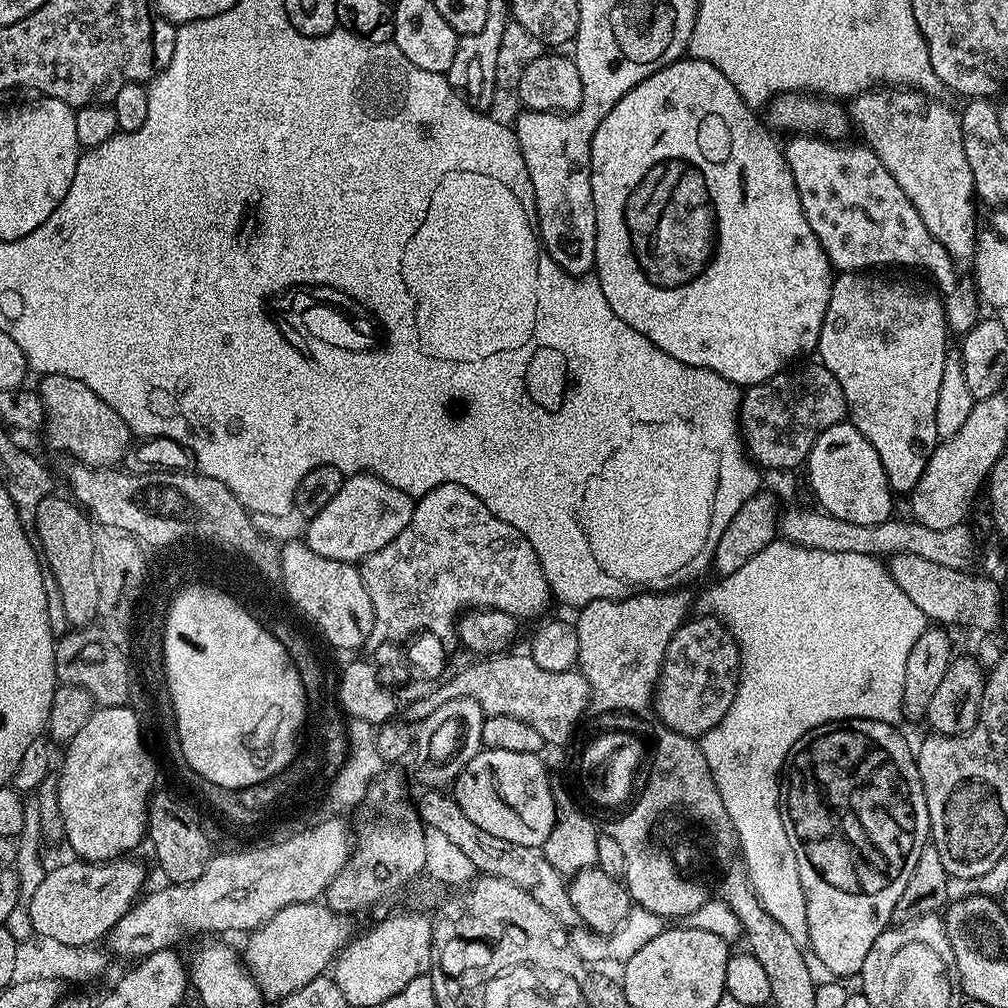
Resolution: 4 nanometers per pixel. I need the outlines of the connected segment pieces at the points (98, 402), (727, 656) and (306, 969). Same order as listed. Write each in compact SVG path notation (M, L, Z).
M62 374L44 376L41 381L38 391L44 404L45 418L42 432L48 435L48 444L54 451L65 452L73 461L88 464L92 468L115 468L127 452L129 455L134 440L131 430L114 410L110 410L110 406L106 406L106 402L102 402L102 398L98 398L98 394L94 394L94 390L90 390L90 386L78 382L78 378L66 378Z
M703 615L697 620L685 620L674 638L670 638L654 697L654 713L659 723L693 738L704 736L726 718L740 681L740 651L735 638L717 616Z
M315 900L286 906L247 937L242 959L269 1001L278 1002L294 990L307 989L329 971L341 948L353 935L349 917Z

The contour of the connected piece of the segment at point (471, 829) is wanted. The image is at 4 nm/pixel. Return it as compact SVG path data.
M420 790L414 799L414 807L417 816L423 827L434 826L443 832L444 836L450 838L455 846L470 858L477 873L493 876L494 878L506 878L506 882L514 882L514 886L522 886L538 906L546 909L546 914L550 914L557 922L563 924L565 928L571 930L581 927L578 918L578 910L574 910L574 902L570 902L570 894L566 878L550 862L546 862L543 851L530 846L518 846L518 842L506 842L506 838L494 838L494 834L486 834L486 830L481 830L477 824L470 822L466 814L458 806L458 802L453 800L451 795L440 790Z

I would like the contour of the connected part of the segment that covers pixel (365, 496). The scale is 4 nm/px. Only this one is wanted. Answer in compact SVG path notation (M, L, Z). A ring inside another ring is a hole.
M352 474L345 479L342 490L330 498L330 503L311 517L306 543L322 558L356 564L394 542L406 530L406 522L410 522L413 514L413 497L398 490L398 486L390 486L390 482L375 474Z

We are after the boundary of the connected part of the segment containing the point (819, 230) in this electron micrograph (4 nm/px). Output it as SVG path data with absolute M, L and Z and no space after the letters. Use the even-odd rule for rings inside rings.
M792 134L787 140L788 144L783 145L784 157L802 202L802 214L806 214L806 222L810 222L810 230L814 230L833 269L837 273L867 273L869 270L888 270L884 268L921 268L937 284L935 287L943 299L949 329L957 334L970 331L978 319L978 297L973 281L960 277L960 272L956 269L959 268L957 261L953 260L946 246L942 246L942 242L938 242L938 238L926 230L926 222L922 222L918 210L914 210L914 202L902 194L902 186L894 182L890 170L882 166L872 149L860 142L848 144L849 142L825 140L822 136L807 134Z

